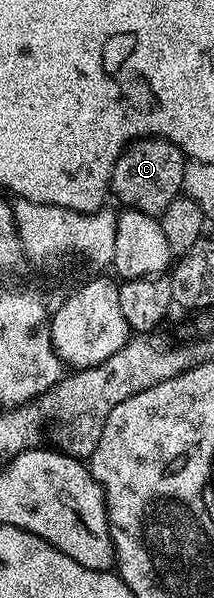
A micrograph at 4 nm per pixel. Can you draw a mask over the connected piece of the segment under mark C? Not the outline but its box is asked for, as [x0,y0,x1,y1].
[110,138,187,216]

